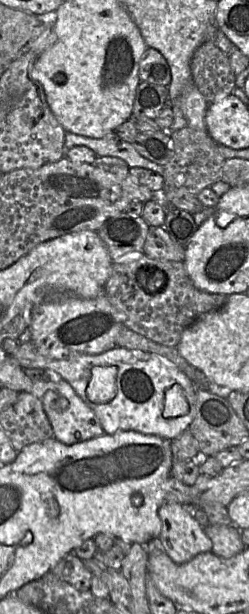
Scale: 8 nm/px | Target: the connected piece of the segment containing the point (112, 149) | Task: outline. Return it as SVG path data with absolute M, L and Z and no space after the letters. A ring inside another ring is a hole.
M66 132L64 145L66 150L74 146L90 148L99 157L118 157L130 168L141 167L163 176L164 167L141 156L131 143L120 139L116 132L110 132L102 138L89 138Z

